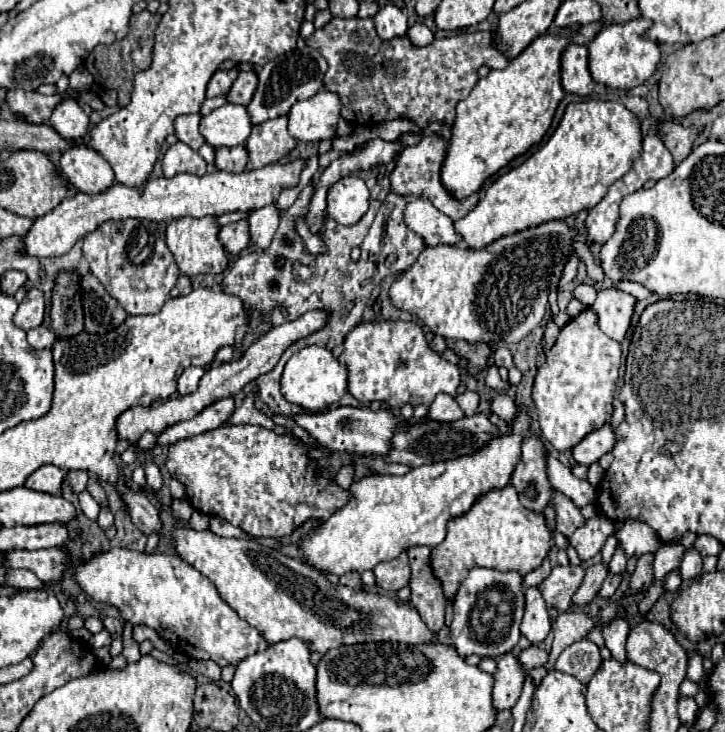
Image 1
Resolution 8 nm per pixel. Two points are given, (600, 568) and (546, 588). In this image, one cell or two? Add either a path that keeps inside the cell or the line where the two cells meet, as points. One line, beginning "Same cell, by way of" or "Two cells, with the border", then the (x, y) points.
Two cells, with the border (575, 606), (573, 604), (574, 595), (575, 592), (577, 592), (577, 590), (582, 586), (583, 580), (585, 579), (586, 566)

